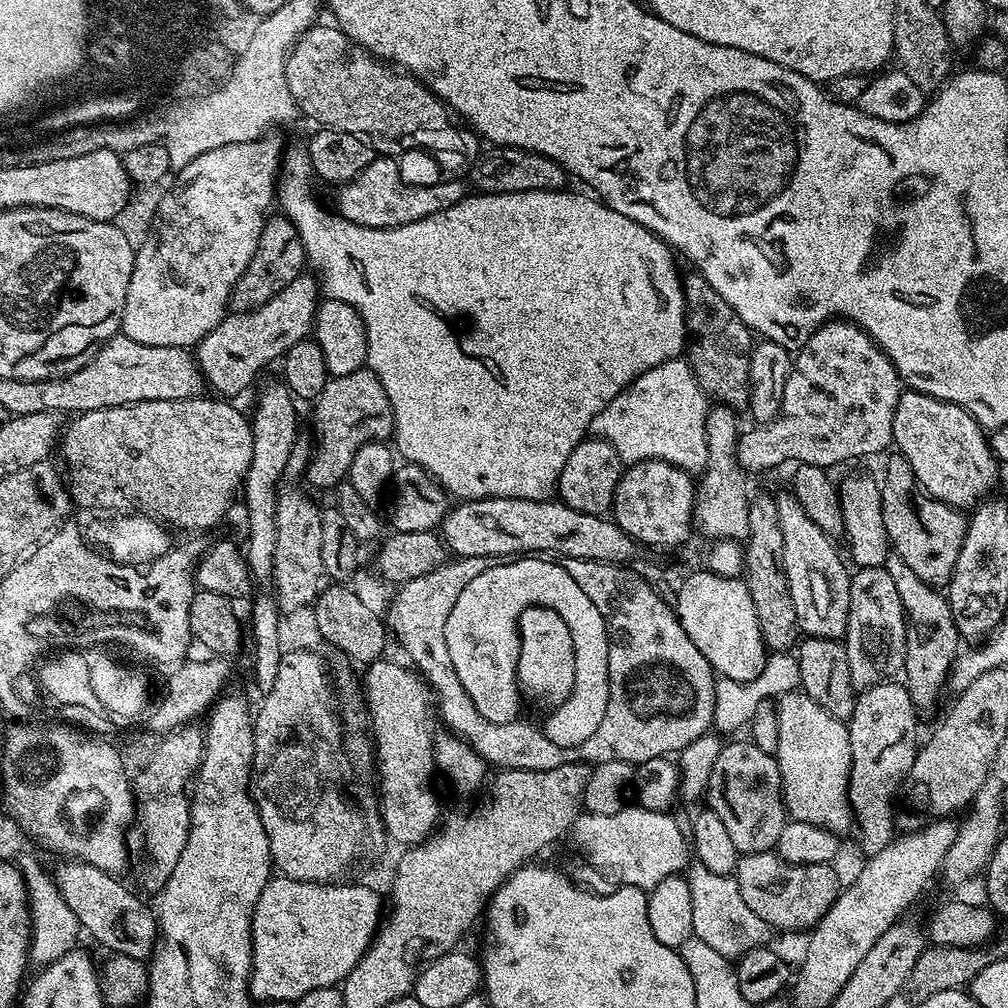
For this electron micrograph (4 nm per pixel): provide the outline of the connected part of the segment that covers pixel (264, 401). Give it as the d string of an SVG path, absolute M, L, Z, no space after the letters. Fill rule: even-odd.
M283 382L268 384L256 400L256 409L250 412L252 425L252 457L250 470L244 479L242 500L244 512L248 515L248 550L246 559L251 579L258 585L267 585L272 578L274 566L274 546L278 546L276 525L276 498L278 489L285 479L290 454L294 450L298 433L296 433L296 407L298 401Z

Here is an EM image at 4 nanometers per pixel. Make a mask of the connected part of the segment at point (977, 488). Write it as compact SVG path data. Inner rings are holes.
M911 390L901 391L898 398L898 410L894 410L894 430L892 431L892 444L895 451L910 462L916 475L916 481L924 491L930 493L934 499L941 500L957 510L971 510L981 500L989 499L996 488L996 479L1000 476L1001 465L992 453L992 446L985 429L980 423L962 410L962 406L927 396L921 392Z

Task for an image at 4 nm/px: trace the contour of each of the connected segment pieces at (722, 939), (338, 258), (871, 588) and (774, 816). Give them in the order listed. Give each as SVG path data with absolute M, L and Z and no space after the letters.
M695 858L689 861L684 877L688 881L691 898L693 899L692 932L695 939L706 943L706 946L713 947L718 954L722 954L723 957L729 960L740 959L750 950L761 948L771 941L769 938L772 935L772 929L742 899L741 890L738 889L735 877L716 875L701 860Z
M307 147L292 148L289 152L287 149L282 156L278 177L279 211L296 227L304 247L304 259L318 277L323 295L360 311L368 335L366 367L375 374L378 382L382 382L382 390L386 390L386 398L390 398L395 451L399 455L401 452L407 463L426 469L449 497L457 501L484 500L488 496L553 499L560 483L562 466L566 466L566 458L570 458L570 450L585 439L596 415L627 384L646 374L646 370L667 360L675 360L685 351L684 285L681 273L676 273L676 264L672 261L673 249L595 195L583 196L573 190L472 194L438 214L430 214L430 218L404 224L401 228L371 228L342 218L331 207L323 208L319 198L312 196L312 180L312 159Z
M887 567L856 568L851 577L850 614L842 643L850 663L852 684L863 690L885 683L903 671L908 626Z
M744 740L723 745L710 774L706 804L711 812L718 814L722 826L726 826L726 834L730 834L737 853L771 852L786 823L778 762L773 753Z

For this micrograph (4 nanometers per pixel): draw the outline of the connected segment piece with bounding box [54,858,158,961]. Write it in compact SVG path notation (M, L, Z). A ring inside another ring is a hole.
M64 858L54 869L58 890L70 909L74 910L81 929L87 931L109 953L147 961L158 943L158 920L152 912L113 873Z

